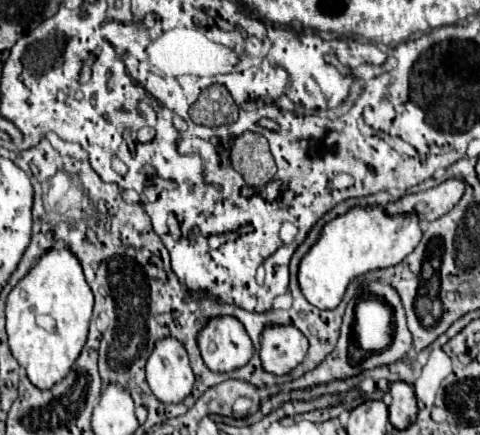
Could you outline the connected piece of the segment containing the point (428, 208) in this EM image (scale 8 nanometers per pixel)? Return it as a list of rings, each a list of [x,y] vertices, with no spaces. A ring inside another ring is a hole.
[[[446,180],[440,186],[434,186],[426,192],[404,196],[404,198],[384,206],[384,210],[388,210],[388,214],[414,212],[420,220],[432,222],[432,220],[444,216],[448,210],[452,210],[452,206],[456,206],[456,202],[462,198],[462,194],[464,194],[464,182]]]

